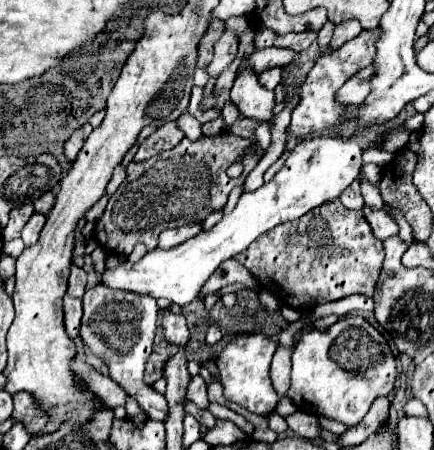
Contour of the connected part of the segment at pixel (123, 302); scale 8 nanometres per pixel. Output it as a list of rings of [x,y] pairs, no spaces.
[[[96,284],[84,292],[84,316],[80,338],[84,344],[100,356],[110,368],[110,378],[118,382],[138,404],[144,408],[148,418],[156,422],[166,422],[168,418],[168,402],[166,398],[144,384],[144,364],[152,352],[152,342],[156,334],[159,308],[156,298],[152,296],[136,296],[134,292],[120,292],[108,288],[106,284]]]

